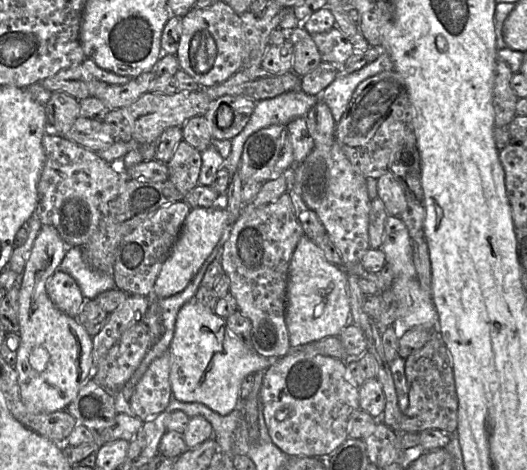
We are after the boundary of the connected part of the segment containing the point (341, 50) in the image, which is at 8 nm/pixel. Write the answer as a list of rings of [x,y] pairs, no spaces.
[[[336,27],[327,32],[310,36],[319,50],[322,62],[338,64],[343,67],[354,54],[353,43]]]

